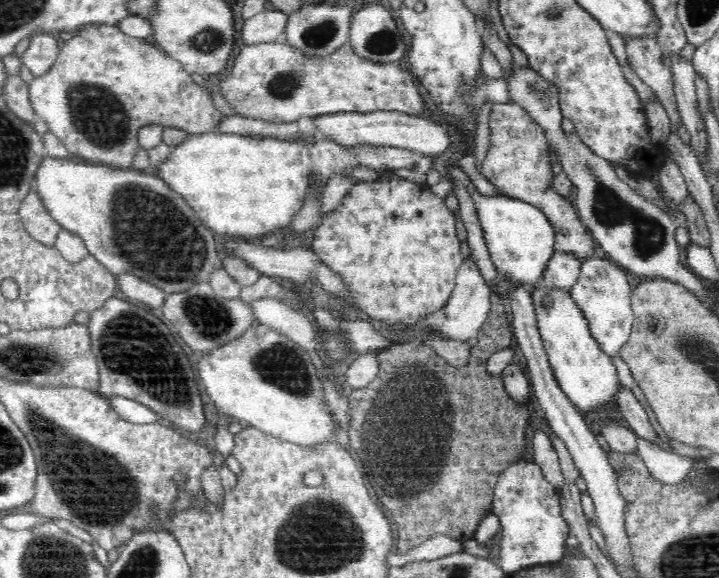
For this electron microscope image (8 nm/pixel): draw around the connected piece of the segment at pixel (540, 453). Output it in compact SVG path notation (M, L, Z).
M540 428L533 432L530 458L540 466L544 477L546 477L554 489L560 493L561 488L564 486L565 478L559 465L559 456L550 437Z

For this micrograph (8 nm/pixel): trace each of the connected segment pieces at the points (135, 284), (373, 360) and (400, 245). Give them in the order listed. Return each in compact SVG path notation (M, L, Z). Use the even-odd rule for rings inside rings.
M128 273L118 276L117 288L124 292L129 300L137 301L149 309L161 308L168 295L167 292L162 291L160 288Z
M370 349L358 355L346 370L346 375L342 379L344 382L342 387L360 390L372 383L378 374L378 356L381 351L380 349Z
M392 178L390 182L358 182L356 196L346 196L320 226L314 228L313 253L326 264L354 297L354 305L379 325L416 324L434 312L440 312L449 303L456 286L458 270L465 262L460 251L461 241L456 236L455 213L436 196L427 182L416 183L408 179Z

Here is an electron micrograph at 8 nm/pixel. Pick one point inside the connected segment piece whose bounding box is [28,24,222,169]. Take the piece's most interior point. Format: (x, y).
(104, 85)

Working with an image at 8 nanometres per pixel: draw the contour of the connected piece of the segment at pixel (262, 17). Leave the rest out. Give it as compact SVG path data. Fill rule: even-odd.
M264 10L246 19L240 32L244 45L256 45L282 39L288 15L279 10Z

